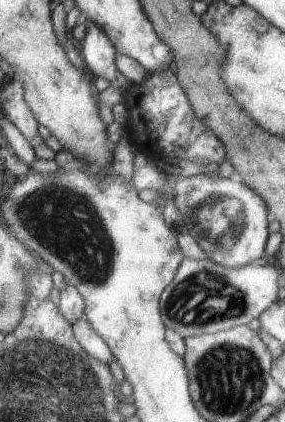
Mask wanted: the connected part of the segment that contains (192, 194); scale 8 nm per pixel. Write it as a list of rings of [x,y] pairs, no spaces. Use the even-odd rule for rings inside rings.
[[[167,175],[173,184],[174,194],[165,195],[177,198],[180,213],[185,224],[209,259],[227,266],[227,268],[243,268],[249,264],[258,263],[265,254],[265,242],[269,238],[269,207],[263,196],[246,184],[241,178],[226,178],[220,176],[199,175],[195,177]]]

